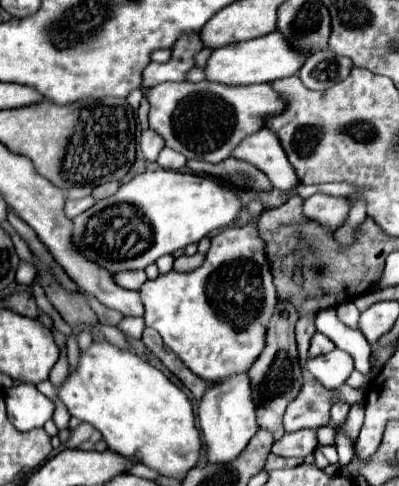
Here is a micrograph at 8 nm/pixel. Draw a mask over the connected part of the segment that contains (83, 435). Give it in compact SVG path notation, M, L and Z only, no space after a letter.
M82 422L78 428L70 429L70 437L66 440L64 446L66 448L78 448L82 442L90 439L94 431L95 429L92 425Z

